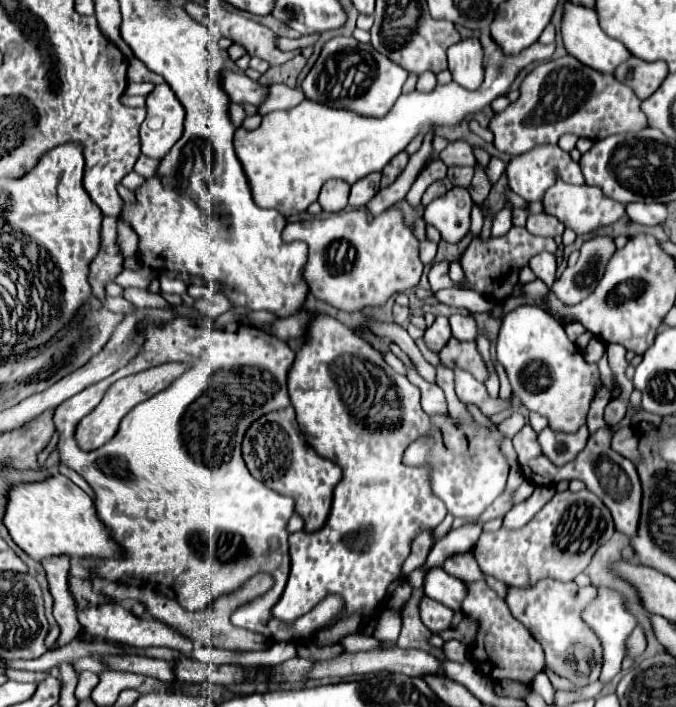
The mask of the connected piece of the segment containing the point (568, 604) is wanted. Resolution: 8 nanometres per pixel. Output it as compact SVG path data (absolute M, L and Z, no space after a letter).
M553 578L539 580L537 586L513 588L507 586L505 602L511 614L527 626L531 636L545 650L545 664L557 676L571 680L575 686L587 686L601 674L603 650L597 634L583 622L581 612L593 600L595 588L579 588L575 582L559 582Z

